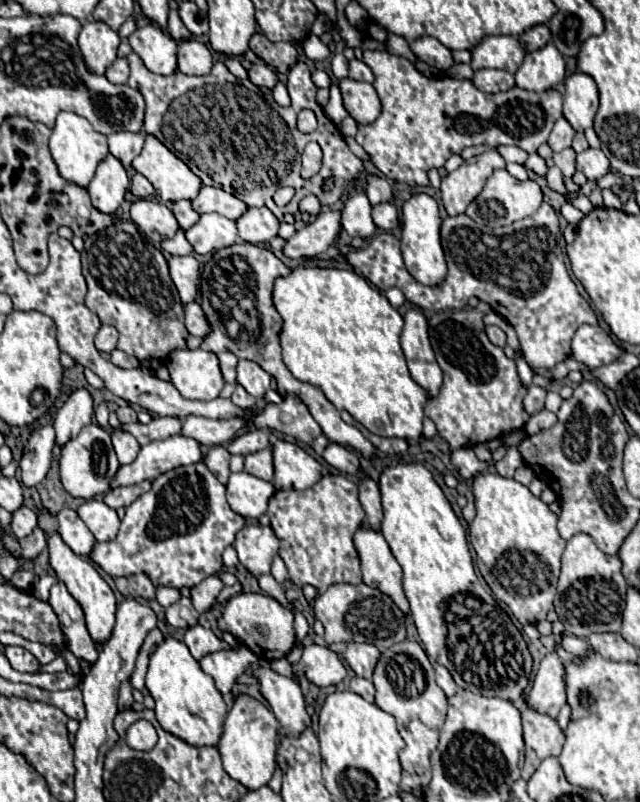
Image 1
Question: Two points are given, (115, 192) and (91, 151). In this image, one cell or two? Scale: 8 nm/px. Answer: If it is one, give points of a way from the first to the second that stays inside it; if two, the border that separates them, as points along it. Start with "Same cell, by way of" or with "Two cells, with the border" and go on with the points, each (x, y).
Two cells, with the border (87, 188), (93, 177), (95, 177), (99, 163), (110, 154)

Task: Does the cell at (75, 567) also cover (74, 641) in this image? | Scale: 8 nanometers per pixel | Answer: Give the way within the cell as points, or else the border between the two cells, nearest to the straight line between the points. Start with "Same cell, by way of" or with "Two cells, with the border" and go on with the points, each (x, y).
Two cells, with the border (58, 580), (65, 584), (69, 593), (81, 605), (82, 612), (85, 614), (87, 629), (96, 644)

